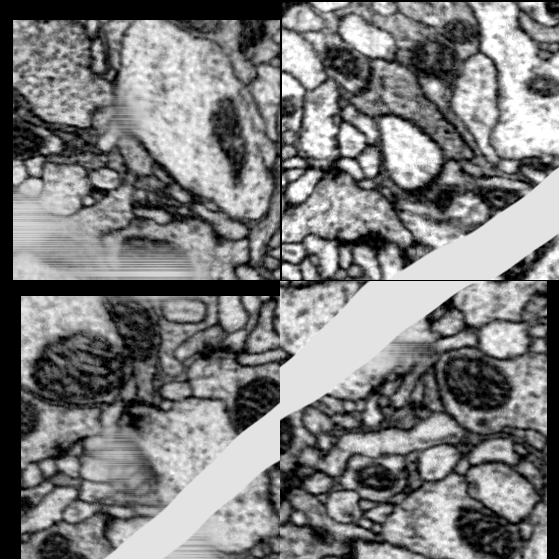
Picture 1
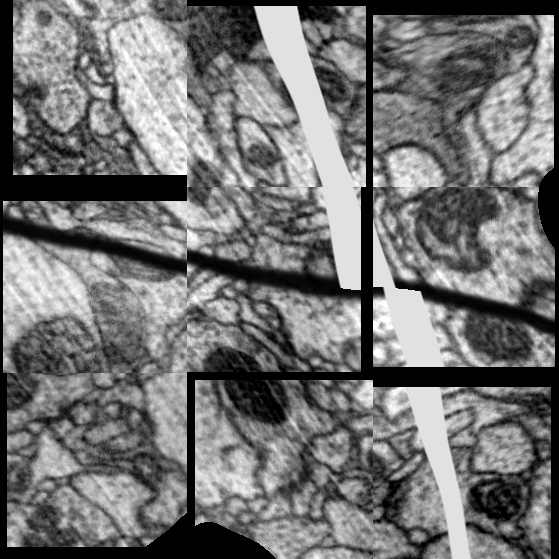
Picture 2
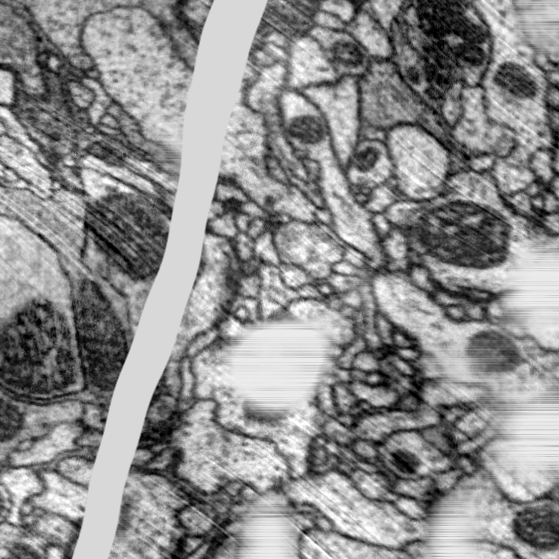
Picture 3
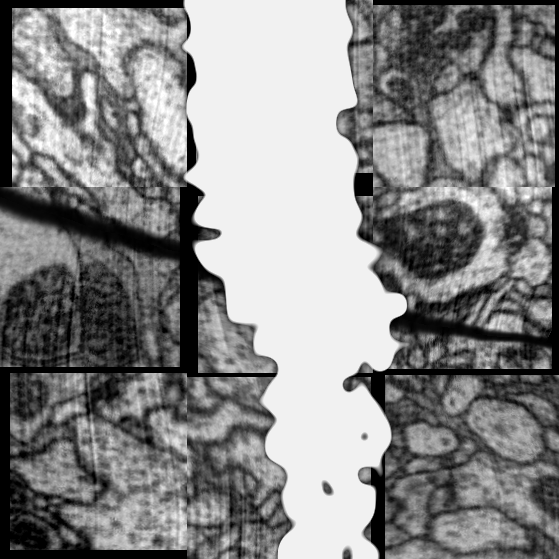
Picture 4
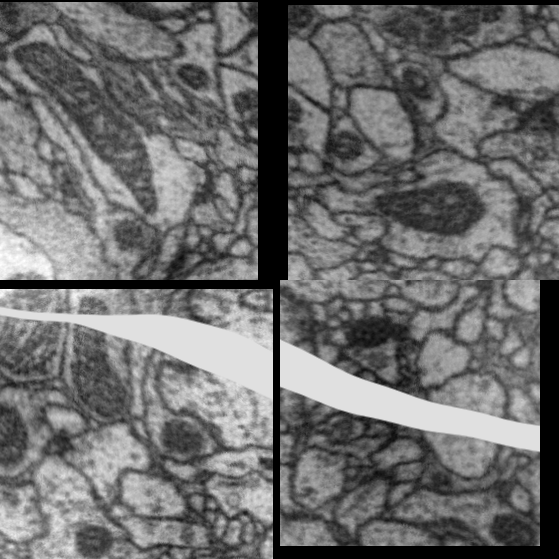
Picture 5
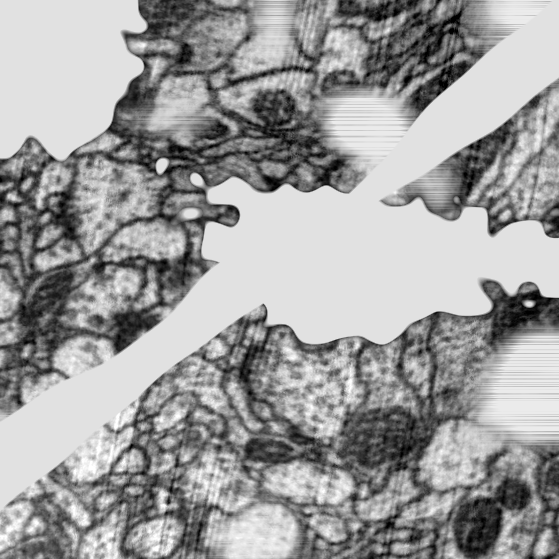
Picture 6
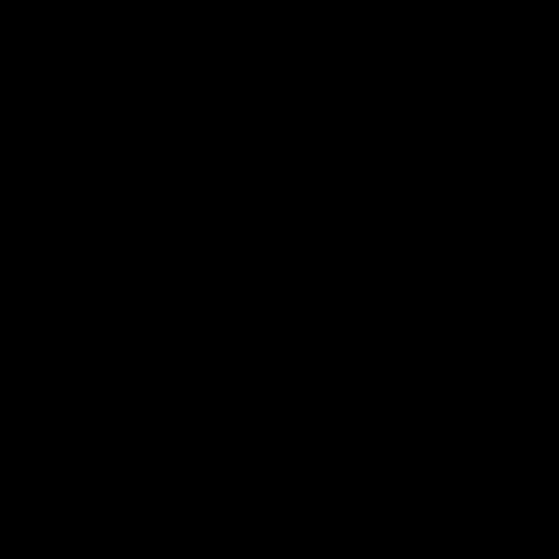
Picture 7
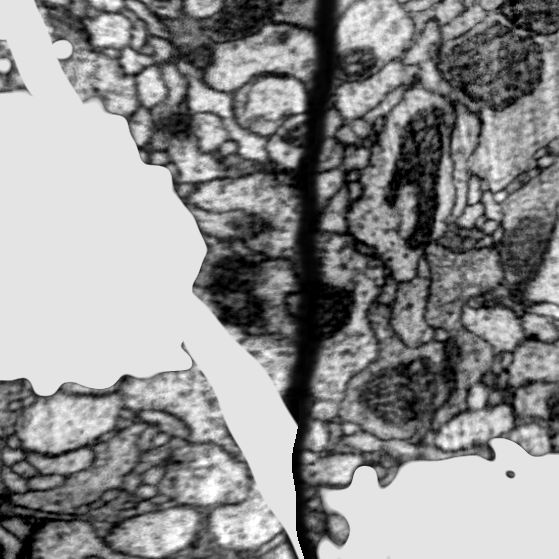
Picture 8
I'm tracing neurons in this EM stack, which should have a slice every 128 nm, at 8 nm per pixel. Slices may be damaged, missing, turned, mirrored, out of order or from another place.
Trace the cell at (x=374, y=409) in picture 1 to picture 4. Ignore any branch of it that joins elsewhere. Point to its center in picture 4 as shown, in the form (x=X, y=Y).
(x=390, y=394)

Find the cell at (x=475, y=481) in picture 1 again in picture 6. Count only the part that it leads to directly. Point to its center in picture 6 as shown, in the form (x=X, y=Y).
(x=89, y=453)

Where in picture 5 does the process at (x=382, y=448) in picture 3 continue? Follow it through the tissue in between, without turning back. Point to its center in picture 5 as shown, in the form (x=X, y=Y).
(x=402, y=451)

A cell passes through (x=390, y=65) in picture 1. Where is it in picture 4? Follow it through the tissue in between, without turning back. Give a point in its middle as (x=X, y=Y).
(x=362, y=68)

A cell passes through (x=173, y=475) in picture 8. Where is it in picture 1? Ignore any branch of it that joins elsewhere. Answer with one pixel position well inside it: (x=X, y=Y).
(x=342, y=507)

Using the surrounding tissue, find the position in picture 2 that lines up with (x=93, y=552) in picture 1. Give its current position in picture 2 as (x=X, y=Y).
(x=95, y=525)

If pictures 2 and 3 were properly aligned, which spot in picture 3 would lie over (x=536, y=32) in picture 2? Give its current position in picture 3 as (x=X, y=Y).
(x=485, y=49)

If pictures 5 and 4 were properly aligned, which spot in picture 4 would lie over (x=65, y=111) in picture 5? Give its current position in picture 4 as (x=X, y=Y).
(x=98, y=178)

